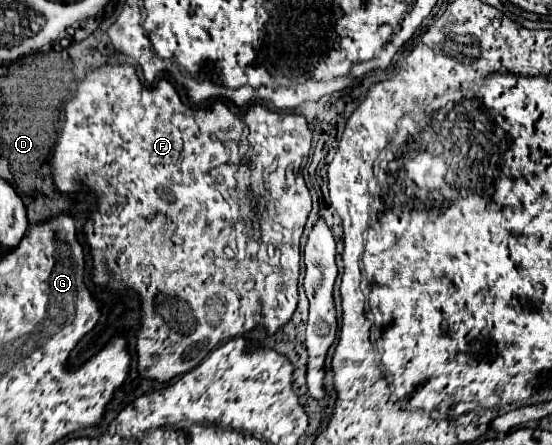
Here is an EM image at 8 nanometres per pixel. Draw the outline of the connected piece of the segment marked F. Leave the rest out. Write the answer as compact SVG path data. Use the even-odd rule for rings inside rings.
M108 65L96 69L94 73L86 75L86 81L78 85L78 93L70 105L66 105L66 125L62 129L62 137L54 149L54 181L62 193L76 193L80 183L98 195L98 211L90 217L84 225L86 241L92 247L94 255L94 283L102 287L110 287L114 293L120 291L136 291L140 293L142 301L142 327L136 335L136 349L138 349L138 371L142 377L150 377L156 381L170 381L176 375L188 373L194 369L204 357L208 357L222 341L230 341L254 329L256 325L264 325L268 335L274 335L284 323L290 321L296 303L298 303L298 280L301 273L300 240L304 233L304 225L308 213L312 209L312 197L302 177L302 167L308 163L308 151L312 143L312 133L308 123L302 115L294 113L270 113L266 115L266 125L254 127L254 139L246 137L244 131L238 131L234 123L234 113L224 103L212 103L210 107L194 107L184 105L174 85L166 79L158 81L154 87L144 87L132 65ZM244 143L250 145L250 153L244 151ZM174 237L180 237L182 243L174 243Z

